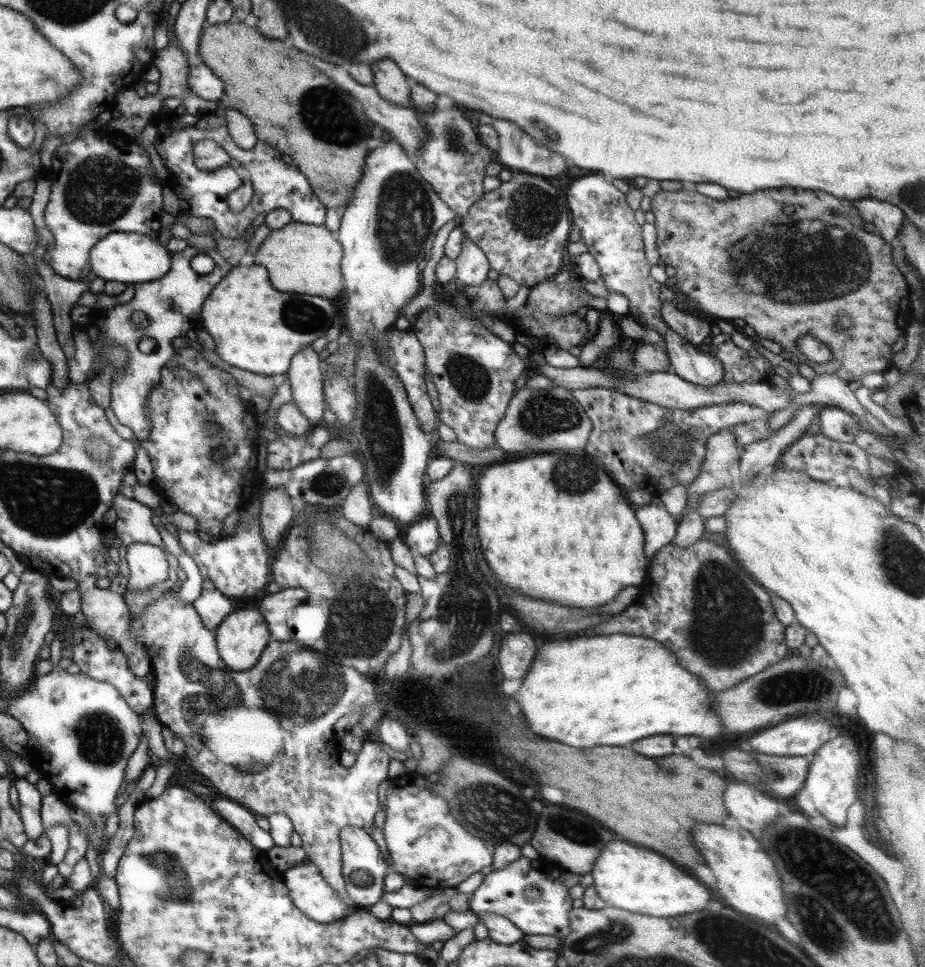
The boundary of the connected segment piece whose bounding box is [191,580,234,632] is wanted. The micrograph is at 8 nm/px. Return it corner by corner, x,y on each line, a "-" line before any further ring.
208,580
202,582
201,593
191,604
203,627
211,632
215,632
219,622
225,620
225,616
234,610
231,608
231,601
218,592

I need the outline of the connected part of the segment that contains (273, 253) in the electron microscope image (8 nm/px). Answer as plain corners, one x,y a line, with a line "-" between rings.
291,221
279,230
269,231
249,257
249,262
265,268
269,282
279,292
307,293
333,300
343,286
340,273
341,255
341,245
335,235
324,226

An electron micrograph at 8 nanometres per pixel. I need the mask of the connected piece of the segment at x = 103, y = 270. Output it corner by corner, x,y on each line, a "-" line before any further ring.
110,232
89,251
90,270
99,278
106,281
115,281
123,284
140,283
161,278
170,269
171,253
159,243
157,237
136,232

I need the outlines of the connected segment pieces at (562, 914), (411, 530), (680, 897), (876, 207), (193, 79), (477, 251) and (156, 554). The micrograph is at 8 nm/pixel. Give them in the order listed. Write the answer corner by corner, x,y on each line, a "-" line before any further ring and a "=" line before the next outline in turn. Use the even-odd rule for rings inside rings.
520,856
517,860
506,864
499,870
491,871
483,877
482,882
471,893
468,910
477,918
485,913
504,916
512,922
523,935
553,936
558,939
569,934
569,911
572,909
571,897
563,886
566,873
555,868
554,871
546,869
545,863
540,859
527,859
-
534,886
538,895
533,900
523,896
524,888
=
428,515
416,520
405,532
404,543
412,554
427,557
439,543
435,520
=
615,840
601,849
593,861
590,868
592,887
606,906
630,913
665,918
705,909
705,902
711,900
713,893
691,873
683,874
673,864
645,848
637,850
637,846
=
877,200
853,202
863,222
871,223
877,235
886,243
895,244
896,236
903,224
904,216
899,208
=
201,62
190,66
186,82
190,92
199,99
217,102
223,96
223,82
=
465,238
460,244
459,256
454,260
456,264
455,280
464,286
479,286
489,274
488,260
481,249
=
134,542
126,546
126,564
129,570
127,588
143,594
157,582
167,578
168,562
158,546

